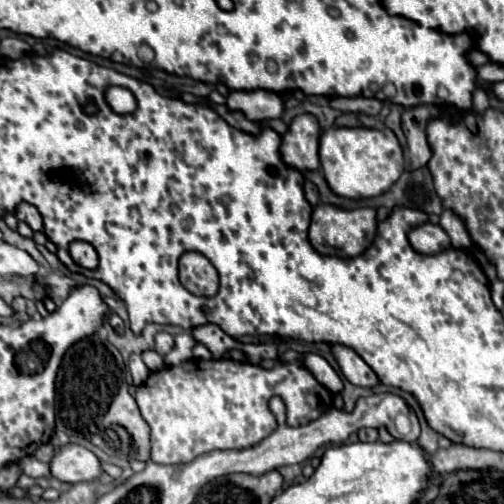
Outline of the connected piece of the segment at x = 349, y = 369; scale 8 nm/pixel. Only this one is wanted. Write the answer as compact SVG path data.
M332 345L332 353L334 353L344 377L352 385L366 387L366 389L372 389L372 387L380 385L378 375L366 365L366 361L354 349L344 347L344 345Z

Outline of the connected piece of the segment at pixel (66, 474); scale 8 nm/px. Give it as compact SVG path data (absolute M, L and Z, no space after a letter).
M68 443L60 451L56 451L50 467L52 475L66 483L96 481L104 473L100 459L92 451L76 443Z

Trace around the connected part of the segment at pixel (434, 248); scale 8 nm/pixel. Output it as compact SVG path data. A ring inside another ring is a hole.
M426 223L426 225L412 229L408 233L408 239L416 251L426 253L426 255L434 255L450 247L448 233L440 225L434 225L434 223Z

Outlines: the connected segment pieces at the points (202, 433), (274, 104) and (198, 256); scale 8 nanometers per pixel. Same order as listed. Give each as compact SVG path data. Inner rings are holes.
M292 349L280 353L272 369L232 359L210 359L210 361L190 359L190 363L154 371L136 391L138 409L144 421L150 425L150 443L152 443L150 457L154 463L164 463L164 465L192 463L198 455L210 453L214 449L242 451L246 447L258 445L278 425L274 413L268 407L272 397L282 397L286 405L286 423L292 427L306 425L318 419L320 415L324 415L332 407L332 393L322 383L318 383L316 377L304 367L302 353Z
M230 91L226 105L228 109L240 109L252 121L278 119L284 115L284 101L274 91Z
M184 253L180 257L180 283L192 295L214 297L218 293L218 271L202 253Z

